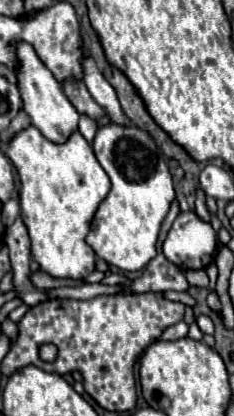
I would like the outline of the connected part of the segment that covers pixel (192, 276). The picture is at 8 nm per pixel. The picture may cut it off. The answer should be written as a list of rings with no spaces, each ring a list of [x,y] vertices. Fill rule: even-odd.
[[[199,269],[199,271],[187,271],[185,275],[187,275],[187,281],[189,281],[191,285],[209,287],[209,277],[207,277],[207,273],[205,273],[203,269]]]

